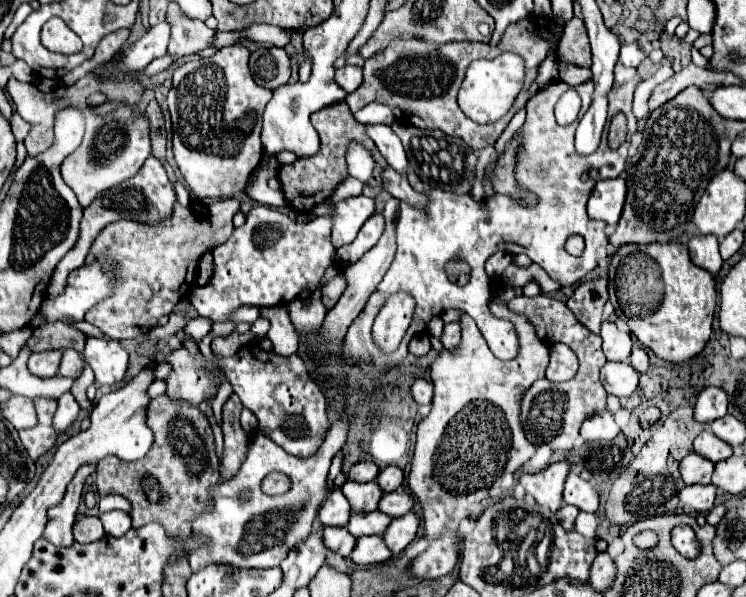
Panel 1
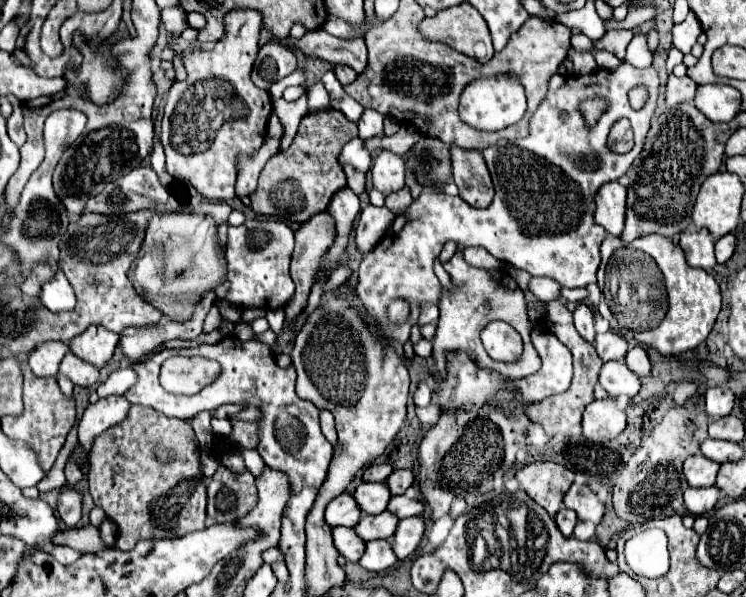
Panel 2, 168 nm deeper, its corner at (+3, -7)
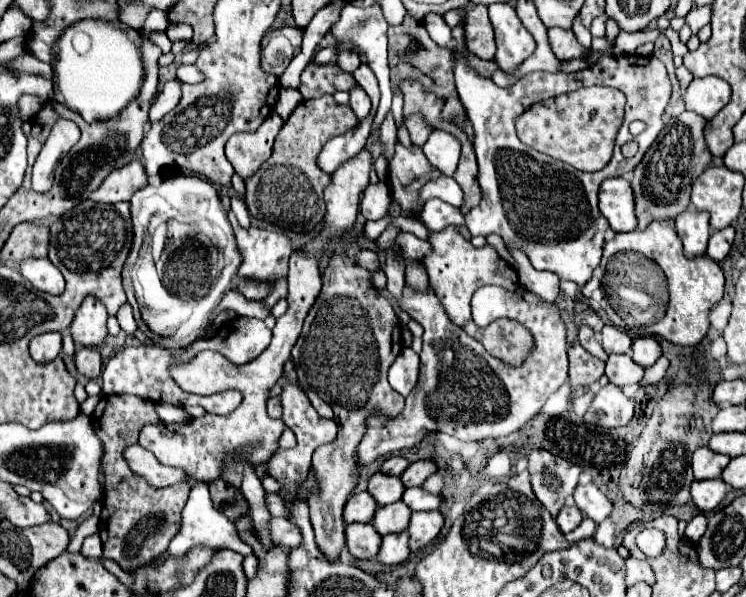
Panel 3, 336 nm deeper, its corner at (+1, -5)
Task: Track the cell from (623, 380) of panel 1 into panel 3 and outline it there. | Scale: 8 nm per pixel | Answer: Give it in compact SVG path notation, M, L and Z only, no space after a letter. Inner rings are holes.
M610 355L606 361L606 375L610 383L624 387L630 383L638 383L644 375L644 367L634 363L630 355Z

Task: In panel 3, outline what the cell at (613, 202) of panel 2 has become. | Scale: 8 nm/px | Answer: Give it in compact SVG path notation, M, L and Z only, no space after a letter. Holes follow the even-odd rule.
M614 177L606 179L600 185L600 211L608 219L610 227L620 231L632 231L636 227L636 215L634 215L634 193L626 179Z

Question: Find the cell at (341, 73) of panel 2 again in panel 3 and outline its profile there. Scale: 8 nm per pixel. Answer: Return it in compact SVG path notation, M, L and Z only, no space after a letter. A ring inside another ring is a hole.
M346 49L346 51L342 51L342 53L338 55L338 65L340 65L344 71L348 71L348 73L356 71L360 63L362 63L362 61L360 61L360 55L354 53L354 51L348 51L348 49Z

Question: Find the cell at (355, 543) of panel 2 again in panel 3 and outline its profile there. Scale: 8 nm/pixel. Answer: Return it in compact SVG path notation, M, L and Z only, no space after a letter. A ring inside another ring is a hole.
M350 523L346 525L346 541L356 559L374 559L380 551L382 537L372 523Z

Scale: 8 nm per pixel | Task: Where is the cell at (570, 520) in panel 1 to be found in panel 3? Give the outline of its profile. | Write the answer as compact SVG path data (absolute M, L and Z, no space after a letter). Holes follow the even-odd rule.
M572 503L564 505L564 507L560 509L558 517L556 517L556 523L558 523L558 527L560 527L562 533L570 533L572 529L576 529L576 527L580 525L580 521L582 521L582 513L580 513L580 509L576 509L576 505L572 505Z

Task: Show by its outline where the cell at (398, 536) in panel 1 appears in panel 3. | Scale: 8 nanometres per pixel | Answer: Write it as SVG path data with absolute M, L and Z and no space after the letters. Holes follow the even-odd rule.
M414 511L410 519L410 549L418 551L420 547L428 545L442 529L444 515L440 511Z

